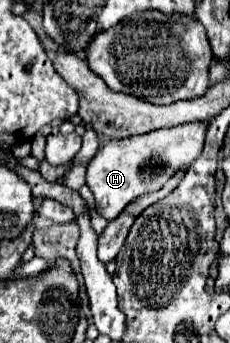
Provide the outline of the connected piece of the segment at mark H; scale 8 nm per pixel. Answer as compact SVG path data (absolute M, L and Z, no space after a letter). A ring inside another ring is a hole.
M194 121L178 127L162 127L130 139L108 141L106 145L102 145L92 157L86 173L86 185L94 193L94 205L98 209L96 213L106 221L112 221L136 197L158 191L166 183L166 179L170 179L182 165L198 159L204 149L206 129L208 121ZM156 157L160 159L160 165L154 163Z

